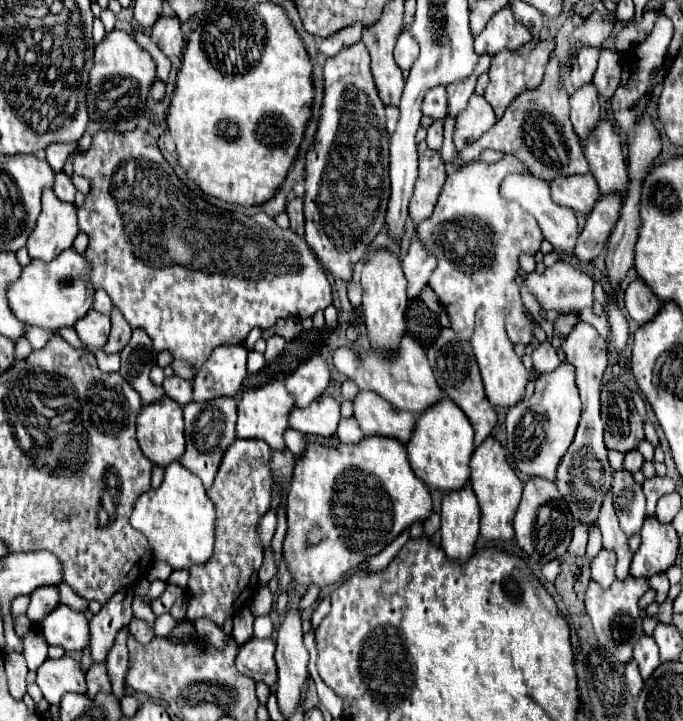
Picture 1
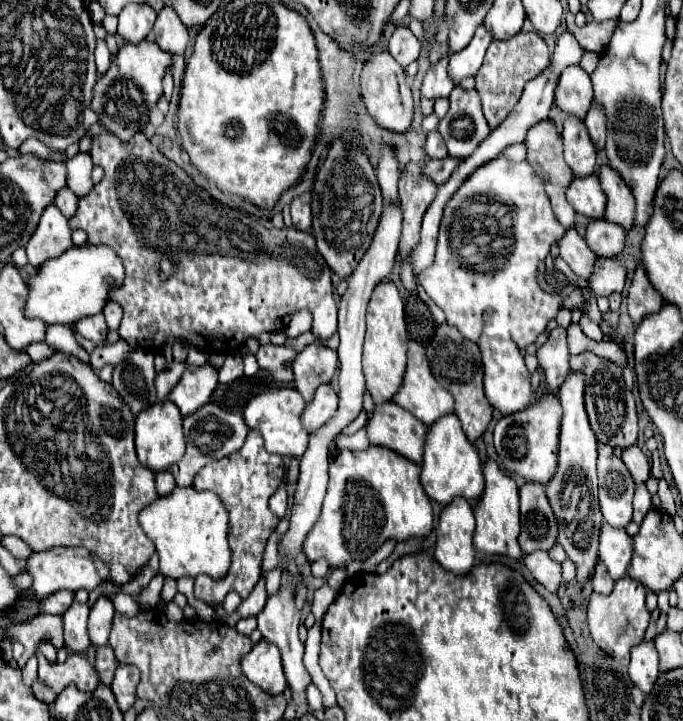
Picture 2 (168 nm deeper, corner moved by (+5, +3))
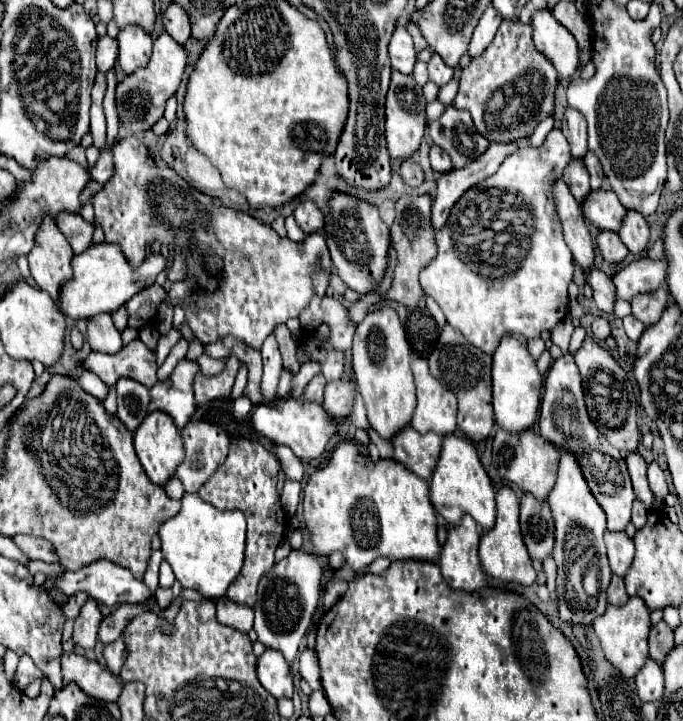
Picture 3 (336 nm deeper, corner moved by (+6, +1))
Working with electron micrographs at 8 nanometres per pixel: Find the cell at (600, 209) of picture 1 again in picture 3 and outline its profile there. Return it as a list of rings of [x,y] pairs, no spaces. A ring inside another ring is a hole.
[[[601,230],[597,236],[597,248],[601,252],[601,256],[611,262],[611,264],[619,264],[625,260],[625,256],[629,254],[627,246],[621,242],[621,238],[615,232],[607,232]]]

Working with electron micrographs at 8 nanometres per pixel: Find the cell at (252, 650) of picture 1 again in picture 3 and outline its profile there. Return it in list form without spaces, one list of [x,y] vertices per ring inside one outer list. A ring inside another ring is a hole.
[[[267,648],[257,658],[257,678],[259,678],[261,686],[277,700],[283,696],[287,696],[287,698],[293,696],[291,668],[287,666],[285,658],[281,658],[281,654],[277,654],[277,650]]]

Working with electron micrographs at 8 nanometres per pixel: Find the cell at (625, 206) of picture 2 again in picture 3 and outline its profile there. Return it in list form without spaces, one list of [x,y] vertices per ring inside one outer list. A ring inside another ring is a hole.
[[[627,210],[617,234],[623,240],[623,244],[629,248],[631,254],[645,252],[647,242],[649,242],[649,226],[645,218],[637,214],[637,210]]]

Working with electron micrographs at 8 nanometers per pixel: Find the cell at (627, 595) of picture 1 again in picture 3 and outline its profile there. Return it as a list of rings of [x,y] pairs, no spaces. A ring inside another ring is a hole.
[[[631,596],[623,606],[607,606],[605,614],[597,616],[595,622],[593,622],[593,630],[595,630],[595,634],[597,634],[599,642],[601,642],[603,654],[607,656],[607,660],[625,678],[633,678],[637,674],[637,670],[649,658],[649,654],[647,654],[647,634],[649,634],[649,628],[651,628],[649,608],[637,596]]]

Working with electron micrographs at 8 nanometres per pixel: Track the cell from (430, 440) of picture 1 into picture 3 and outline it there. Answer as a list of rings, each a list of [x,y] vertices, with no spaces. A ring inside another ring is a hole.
[[[457,434],[443,436],[439,460],[429,480],[429,496],[433,508],[447,520],[447,524],[457,524],[463,514],[471,514],[483,530],[495,524],[495,488],[479,462],[477,450],[467,438]]]

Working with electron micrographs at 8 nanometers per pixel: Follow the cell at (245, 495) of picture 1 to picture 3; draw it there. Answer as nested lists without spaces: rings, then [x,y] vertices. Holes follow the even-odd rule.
[[[237,436],[237,442],[231,442],[227,460],[213,472],[213,476],[197,492],[201,500],[215,504],[219,510],[237,508],[247,518],[245,562],[235,582],[227,588],[227,598],[233,600],[235,604],[247,604],[247,606],[255,604],[257,584],[273,568],[275,548],[283,540],[285,518],[279,510],[277,472],[279,472],[279,462],[271,452],[267,452],[259,442],[247,436]]]

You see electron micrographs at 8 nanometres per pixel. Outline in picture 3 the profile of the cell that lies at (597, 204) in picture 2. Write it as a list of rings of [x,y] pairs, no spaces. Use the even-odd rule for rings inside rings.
[[[591,190],[585,196],[581,210],[587,222],[595,224],[601,230],[611,230],[611,232],[619,230],[617,226],[625,216],[625,208],[613,190]]]

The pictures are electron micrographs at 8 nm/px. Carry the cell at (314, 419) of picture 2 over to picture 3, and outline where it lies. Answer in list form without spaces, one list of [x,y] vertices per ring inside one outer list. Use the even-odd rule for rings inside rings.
[[[347,380],[329,382],[325,386],[323,406],[329,416],[337,416],[337,418],[347,416],[351,404],[353,404],[353,386],[349,386]]]

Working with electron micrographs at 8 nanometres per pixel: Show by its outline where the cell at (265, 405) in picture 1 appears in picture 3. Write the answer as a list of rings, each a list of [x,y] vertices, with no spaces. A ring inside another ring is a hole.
[[[279,398],[277,404],[257,404],[251,410],[251,422],[257,432],[281,446],[291,448],[293,454],[301,460],[313,460],[321,456],[331,434],[337,432],[337,428],[331,426],[331,416],[321,404],[305,402],[301,398]]]

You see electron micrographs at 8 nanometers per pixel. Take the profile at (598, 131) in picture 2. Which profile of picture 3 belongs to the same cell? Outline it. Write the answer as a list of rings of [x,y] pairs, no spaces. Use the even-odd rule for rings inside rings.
[[[587,150],[587,154],[585,154],[585,166],[587,166],[589,176],[591,176],[591,188],[601,188],[603,168],[601,168],[599,158],[593,154],[593,150]]]

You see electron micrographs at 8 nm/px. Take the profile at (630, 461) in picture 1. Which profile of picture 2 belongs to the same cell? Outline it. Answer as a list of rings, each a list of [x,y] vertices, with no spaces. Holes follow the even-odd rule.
[[[630,446],[630,448],[622,450],[622,460],[624,460],[626,468],[630,470],[634,482],[646,484],[646,480],[650,476],[650,464],[648,464],[646,454],[638,446]]]

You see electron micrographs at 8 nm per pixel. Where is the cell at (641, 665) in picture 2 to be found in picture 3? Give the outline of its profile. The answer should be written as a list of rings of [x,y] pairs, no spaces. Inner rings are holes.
[[[647,658],[645,666],[635,676],[637,694],[641,702],[659,702],[663,696],[663,670],[653,662],[653,658]]]

